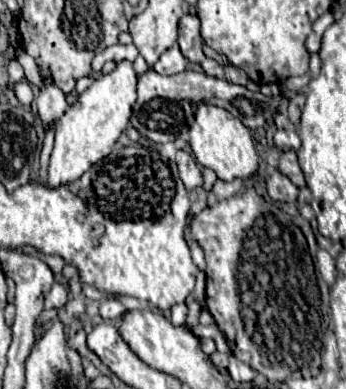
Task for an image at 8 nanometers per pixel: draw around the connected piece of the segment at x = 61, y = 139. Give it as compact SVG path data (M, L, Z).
M121 61L113 73L101 75L87 91L79 95L77 103L65 111L65 115L55 123L55 147L49 163L47 187L77 181L91 165L111 153L115 141L129 123L131 105L137 99L135 83L137 73L133 71L133 65L129 61Z

